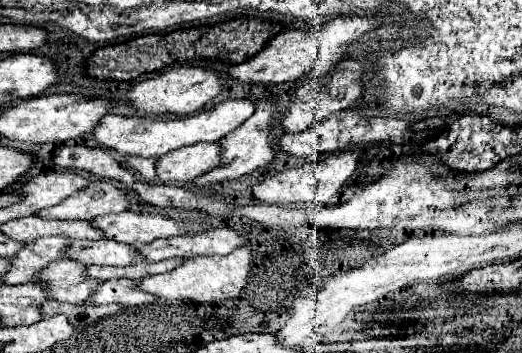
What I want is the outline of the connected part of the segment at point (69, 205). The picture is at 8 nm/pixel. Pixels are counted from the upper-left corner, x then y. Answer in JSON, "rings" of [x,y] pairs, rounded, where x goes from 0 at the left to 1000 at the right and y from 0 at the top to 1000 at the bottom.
{"rings":[[[201,513],[174,518],[159,547],[128,558],[117,581],[98,592],[82,592],[71,603],[86,620],[182,620],[190,609],[236,603],[251,592],[251,569],[243,564],[243,541],[216,530]]]}

